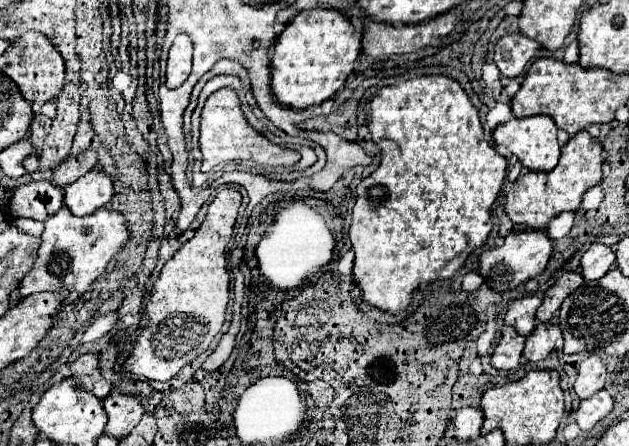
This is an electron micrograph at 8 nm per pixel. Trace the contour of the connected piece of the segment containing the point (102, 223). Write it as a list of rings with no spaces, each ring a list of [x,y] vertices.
[[[59,209],[53,217],[45,221],[45,231],[41,235],[41,247],[35,265],[25,273],[19,283],[21,297],[29,297],[39,291],[69,291],[71,295],[81,295],[87,287],[105,273],[107,263],[113,255],[127,243],[129,231],[125,219],[107,209],[97,209],[89,217],[75,217],[69,209]]]

